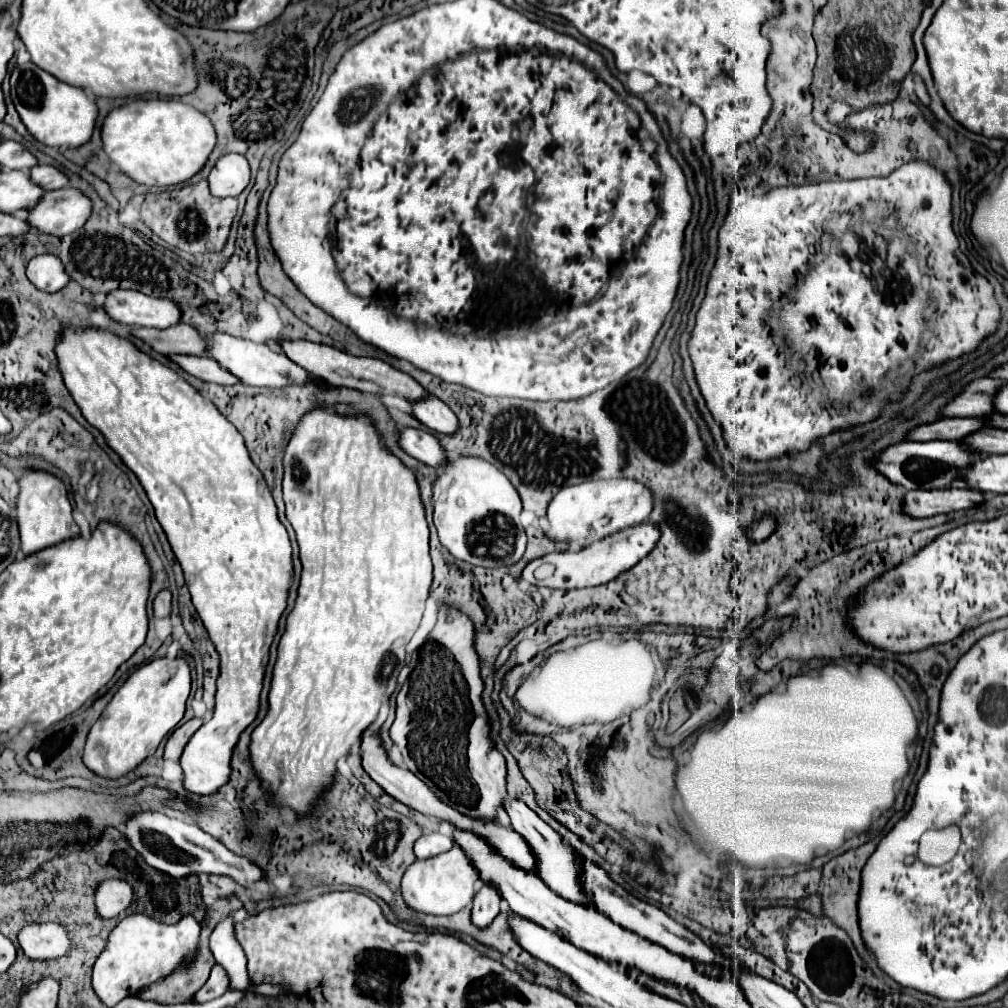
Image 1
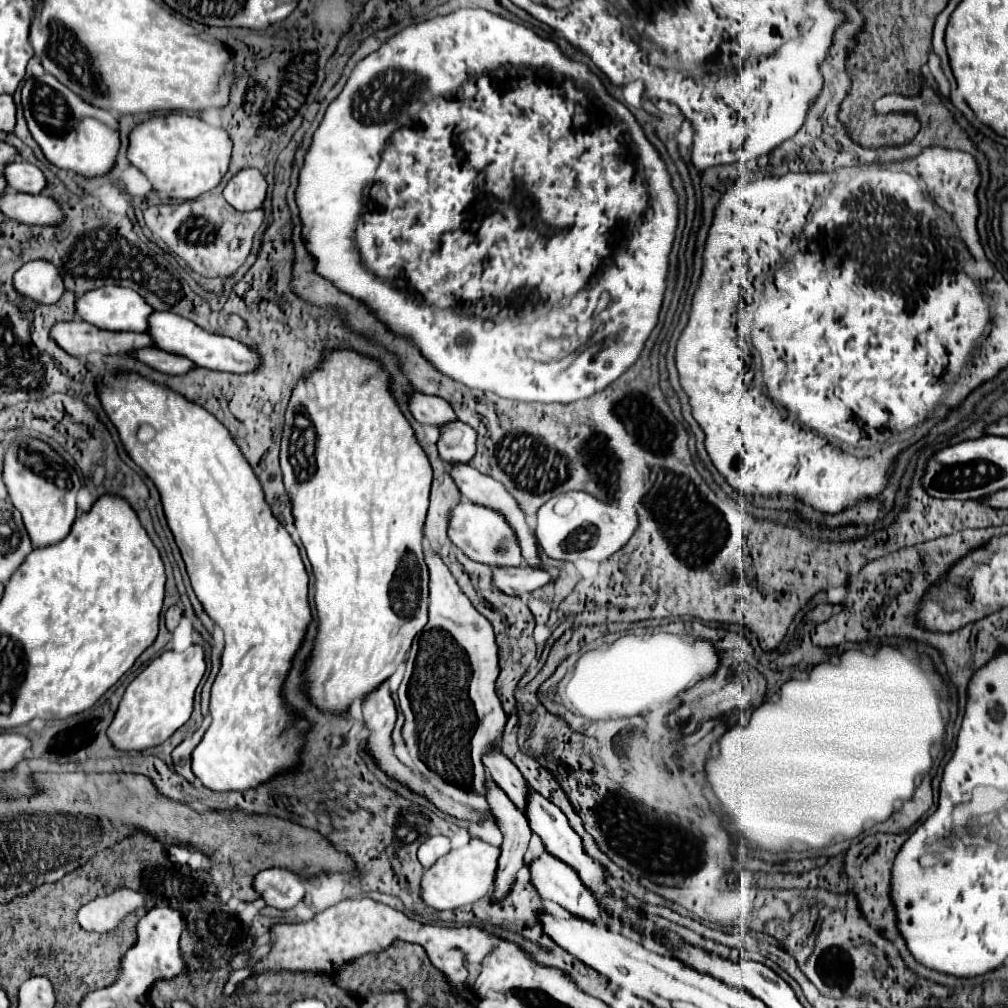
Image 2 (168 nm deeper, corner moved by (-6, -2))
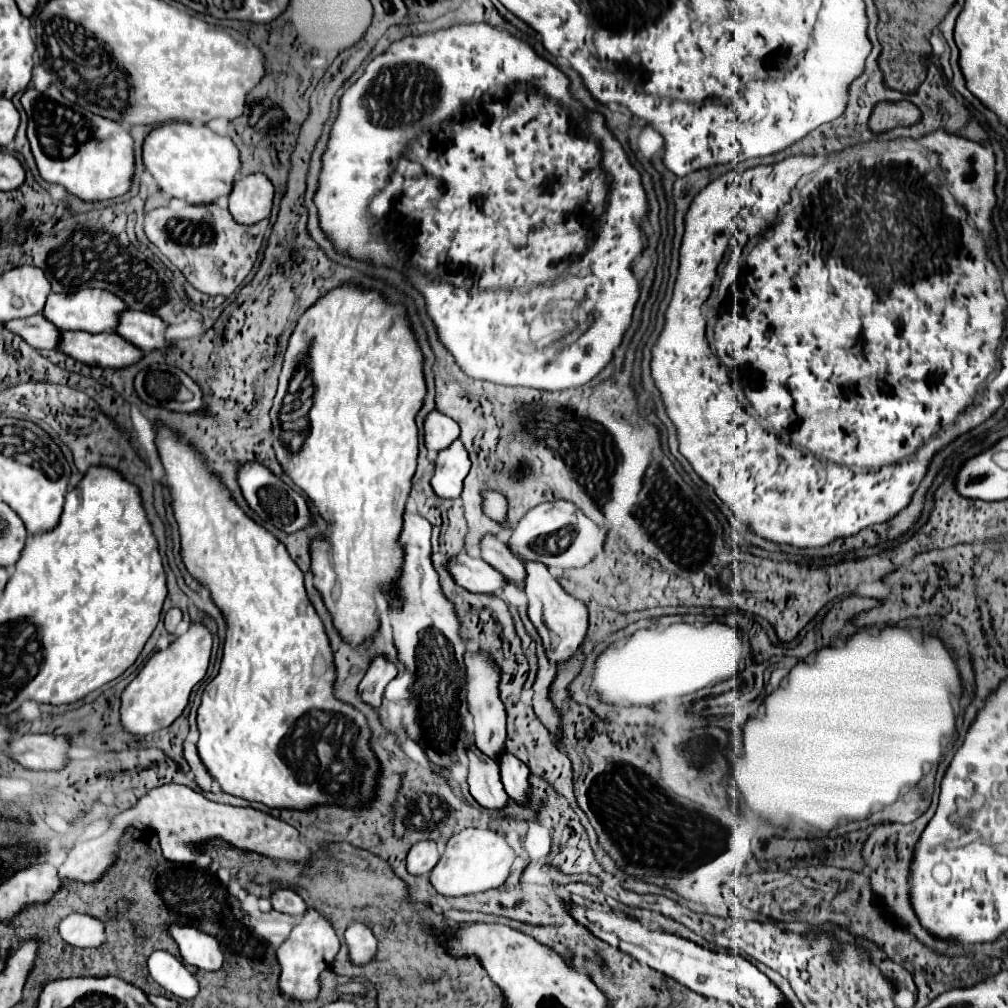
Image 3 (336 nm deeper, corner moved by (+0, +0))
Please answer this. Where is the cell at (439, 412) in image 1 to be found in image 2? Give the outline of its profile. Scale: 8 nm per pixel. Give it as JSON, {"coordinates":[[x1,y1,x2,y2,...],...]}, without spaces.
{"coordinates":[[459,419,441,425,441,437,437,443,441,459,469,463,475,455,475,437,475,429]]}

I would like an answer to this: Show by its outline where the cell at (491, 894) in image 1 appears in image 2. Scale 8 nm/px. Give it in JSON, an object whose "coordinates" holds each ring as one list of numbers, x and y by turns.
{"coordinates":[[487,781,487,793,485,793,485,799,489,801,491,805,491,815,495,817,495,823,497,827,501,829,505,841,501,845,501,857,499,857,499,867,497,867,497,875,495,875,495,891,491,895,491,901,493,903,499,903,503,901,507,895,509,895,509,889,513,887,515,883,515,877,517,877,517,871,525,865,523,863,523,853,527,849,527,843,531,839,531,829,529,829,529,821,523,813,517,813,517,809,513,809,513,803,505,797,505,793,501,793,501,789,497,789,497,785,493,785,491,781]]}

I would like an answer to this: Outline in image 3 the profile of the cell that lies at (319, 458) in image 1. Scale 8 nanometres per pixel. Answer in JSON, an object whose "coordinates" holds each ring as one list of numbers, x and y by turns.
{"coordinates":[[343,285,343,287,335,287,331,291,327,291,321,299,317,299,297,321,297,327,293,331,293,335,289,337,289,347,285,351,285,361,283,361,283,369,279,375,279,389,277,395,273,399,273,407,271,407,271,421,273,421,273,449,277,453,277,461,281,463,283,471,293,479,295,485,299,485,307,497,317,505,321,517,327,521,327,529,323,531,321,539,313,541,311,547,315,547,315,551,311,551,311,567,315,573,315,587,321,591,323,601,327,605,327,609,333,615,335,627,339,629,339,633,349,641,349,643,361,643,363,639,369,639,373,635,373,631,379,627,379,619,377,619,377,603,375,603,375,595,381,593,385,597,391,597,391,587,393,581,399,575,399,567,401,567,401,559,403,559,403,551,397,543,399,531,401,531,401,519,403,519,403,511,405,511,405,503,411,491,411,477,417,469,417,439,419,439,419,431,415,425,415,417,423,407,423,399,427,393,427,385,425,385,425,375,423,375,423,351,415,339,413,327,409,323,407,317,407,309,403,305,393,305,387,303,387,299,375,291,375,289,363,289,357,285]]}

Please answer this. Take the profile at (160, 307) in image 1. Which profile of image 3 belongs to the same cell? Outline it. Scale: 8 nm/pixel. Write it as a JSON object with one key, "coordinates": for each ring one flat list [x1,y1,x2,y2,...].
{"coordinates":[[83,289,83,291,77,291,77,293,61,293,61,295,55,295,51,293,45,301,45,307,43,307,43,317,47,321,51,321,57,329,61,331,87,331,87,333,111,333,115,331,115,311,123,311,127,309,123,305,123,301,115,295,111,295,109,291,91,291,91,289]]}

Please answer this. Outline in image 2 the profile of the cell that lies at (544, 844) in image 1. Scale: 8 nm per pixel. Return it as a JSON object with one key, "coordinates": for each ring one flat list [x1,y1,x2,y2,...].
{"coordinates":[[495,749,485,755,485,767,487,767,491,779,511,799,511,803,521,813,525,813,527,801,529,801,529,785,525,785,525,779,521,777,521,773,517,773,513,763,499,749]]}

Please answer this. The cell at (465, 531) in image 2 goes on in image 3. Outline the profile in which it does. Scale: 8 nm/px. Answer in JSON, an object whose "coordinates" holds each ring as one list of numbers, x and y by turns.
{"coordinates":[[487,535,481,543,481,557,493,567,497,569,507,583,511,585,521,585,527,577,525,565,515,559,515,555,511,555,511,551,507,551,507,543,499,537]]}

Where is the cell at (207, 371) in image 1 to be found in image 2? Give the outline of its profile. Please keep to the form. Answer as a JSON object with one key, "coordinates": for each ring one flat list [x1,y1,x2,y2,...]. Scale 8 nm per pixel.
{"coordinates":[[143,349,141,353,133,353,137,359,141,359,143,363,151,365,157,371,163,373,173,373,173,375,185,375,197,369,197,365,193,361,189,361,187,357,181,355,173,355,173,353,165,353,163,349]]}

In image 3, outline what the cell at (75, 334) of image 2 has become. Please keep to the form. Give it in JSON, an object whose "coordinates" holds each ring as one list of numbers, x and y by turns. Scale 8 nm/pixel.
{"coordinates":[[31,315,27,319,13,319,3,323,3,327,19,335,27,345,35,349,55,349,55,339,59,339,59,329,51,327,43,315]]}

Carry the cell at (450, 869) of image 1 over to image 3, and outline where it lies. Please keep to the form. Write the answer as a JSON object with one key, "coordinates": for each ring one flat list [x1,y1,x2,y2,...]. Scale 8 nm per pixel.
{"coordinates":[[465,829,447,843,445,853,441,855,437,867,433,867,431,871,431,883,437,893,445,897,461,897,489,891,507,881,513,861,515,851,505,841,505,835,491,829]]}

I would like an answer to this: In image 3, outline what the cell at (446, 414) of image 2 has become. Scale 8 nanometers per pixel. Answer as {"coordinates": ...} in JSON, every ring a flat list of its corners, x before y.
{"coordinates":[[431,411,425,419,425,445,429,451,443,451,447,449,455,439,459,437,459,425,439,413,439,411]]}

